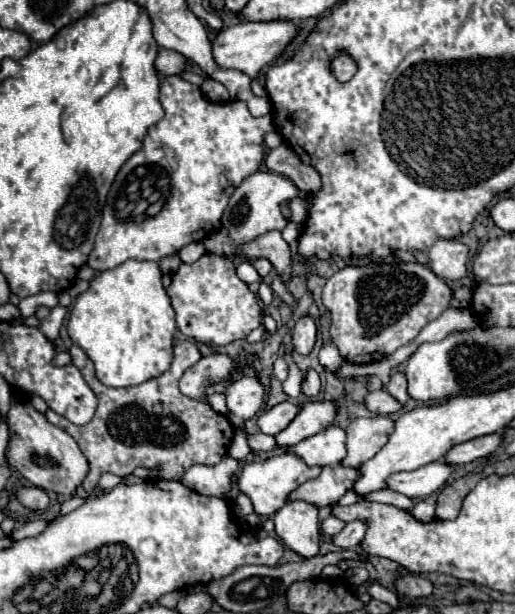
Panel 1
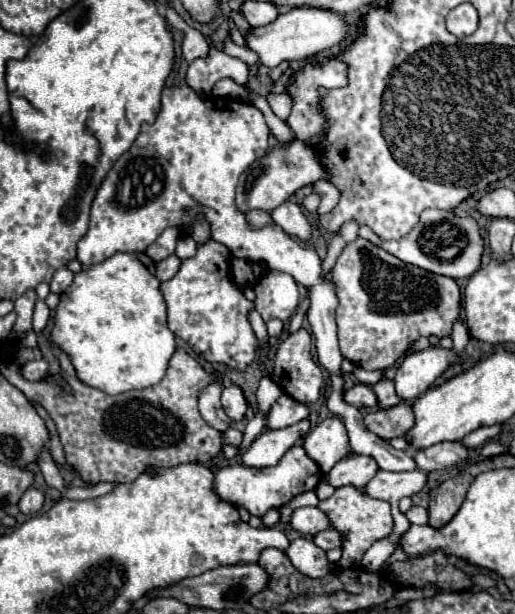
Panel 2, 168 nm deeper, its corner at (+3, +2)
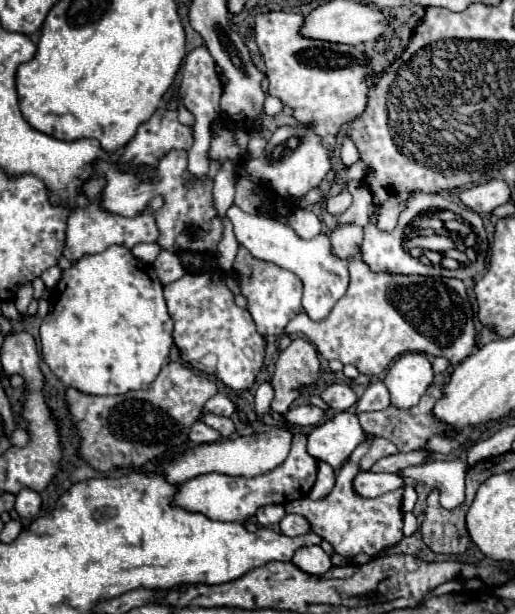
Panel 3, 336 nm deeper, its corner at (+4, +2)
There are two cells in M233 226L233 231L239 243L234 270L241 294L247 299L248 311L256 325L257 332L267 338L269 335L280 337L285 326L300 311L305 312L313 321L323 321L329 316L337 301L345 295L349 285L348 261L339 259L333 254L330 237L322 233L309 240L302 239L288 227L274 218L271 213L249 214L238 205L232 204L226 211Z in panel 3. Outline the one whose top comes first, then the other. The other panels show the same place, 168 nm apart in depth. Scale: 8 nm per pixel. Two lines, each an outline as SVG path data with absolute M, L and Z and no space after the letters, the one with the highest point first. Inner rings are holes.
M232 204L226 211L233 226L239 246L247 249L255 259L273 263L297 275L303 283L302 306L305 314L313 321L323 321L329 316L337 301L345 295L349 285L348 261L333 254L330 237L322 233L309 240L302 239L274 218L271 213L249 214L238 205Z
M239 247L235 258L234 270L241 294L247 299L248 311L256 325L257 332L267 338L269 335L280 337L284 334L285 326L300 311L303 311L303 283L297 275L275 265L255 259L247 249Z

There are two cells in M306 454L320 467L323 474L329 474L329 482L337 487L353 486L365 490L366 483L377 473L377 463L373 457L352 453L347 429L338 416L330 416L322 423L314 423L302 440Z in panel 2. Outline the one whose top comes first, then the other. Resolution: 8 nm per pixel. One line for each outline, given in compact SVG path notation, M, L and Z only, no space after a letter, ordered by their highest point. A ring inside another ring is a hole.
M338 416L314 423L302 444L308 457L318 464L323 474L329 474L338 461L352 454L347 429Z
M352 453L332 467L329 482L335 488L353 486L364 491L366 483L376 475L377 470L373 457Z

